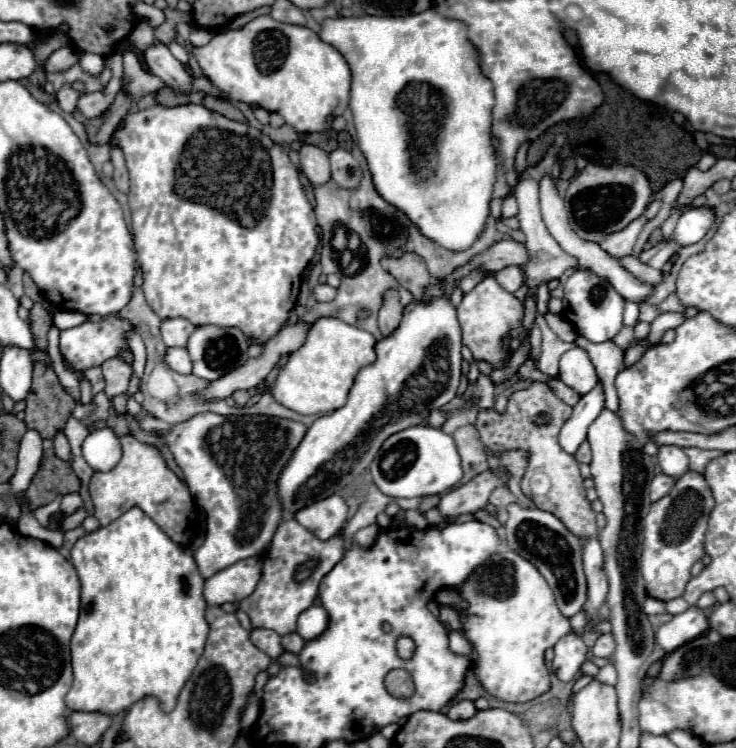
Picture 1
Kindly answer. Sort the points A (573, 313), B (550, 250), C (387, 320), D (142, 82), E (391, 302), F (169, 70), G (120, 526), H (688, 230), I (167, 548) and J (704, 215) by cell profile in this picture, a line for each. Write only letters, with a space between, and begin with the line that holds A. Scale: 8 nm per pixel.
A
B
C E
D
F
G I
H J

